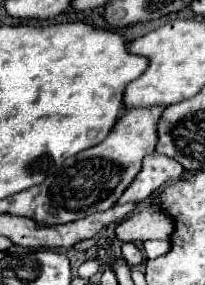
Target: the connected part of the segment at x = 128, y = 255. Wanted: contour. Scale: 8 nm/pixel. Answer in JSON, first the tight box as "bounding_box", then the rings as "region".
{"bounding_box":[122,242,142,266],"region":[[[124,242],[122,244],[122,258],[130,266],[140,266],[142,264],[142,250],[134,242]]]}

